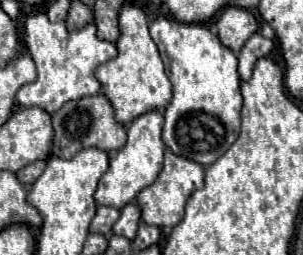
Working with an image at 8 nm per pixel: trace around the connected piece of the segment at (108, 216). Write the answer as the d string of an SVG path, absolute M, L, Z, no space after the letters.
M99 206L93 220L91 220L91 226L89 226L89 232L95 232L95 234L103 234L103 236L111 236L111 226L113 222L117 222L119 218L119 210L117 208L109 208L109 206Z

